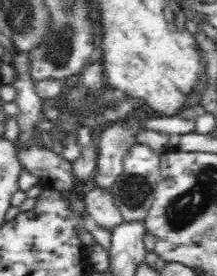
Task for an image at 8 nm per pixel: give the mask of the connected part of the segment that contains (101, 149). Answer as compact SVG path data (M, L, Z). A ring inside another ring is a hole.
M139 108L128 117L112 121L99 135L97 145L97 169L91 182L111 187L116 175L123 170L123 161L130 148L138 141L136 135L146 129L144 121L158 117L154 109Z

